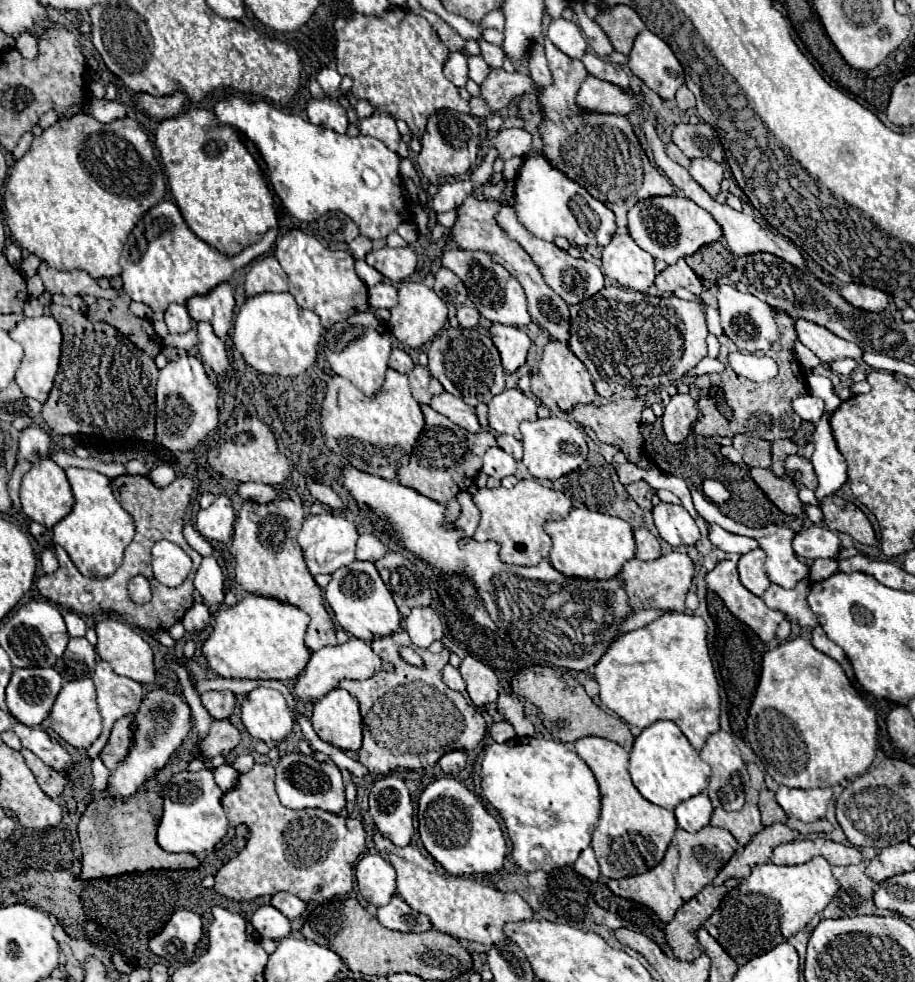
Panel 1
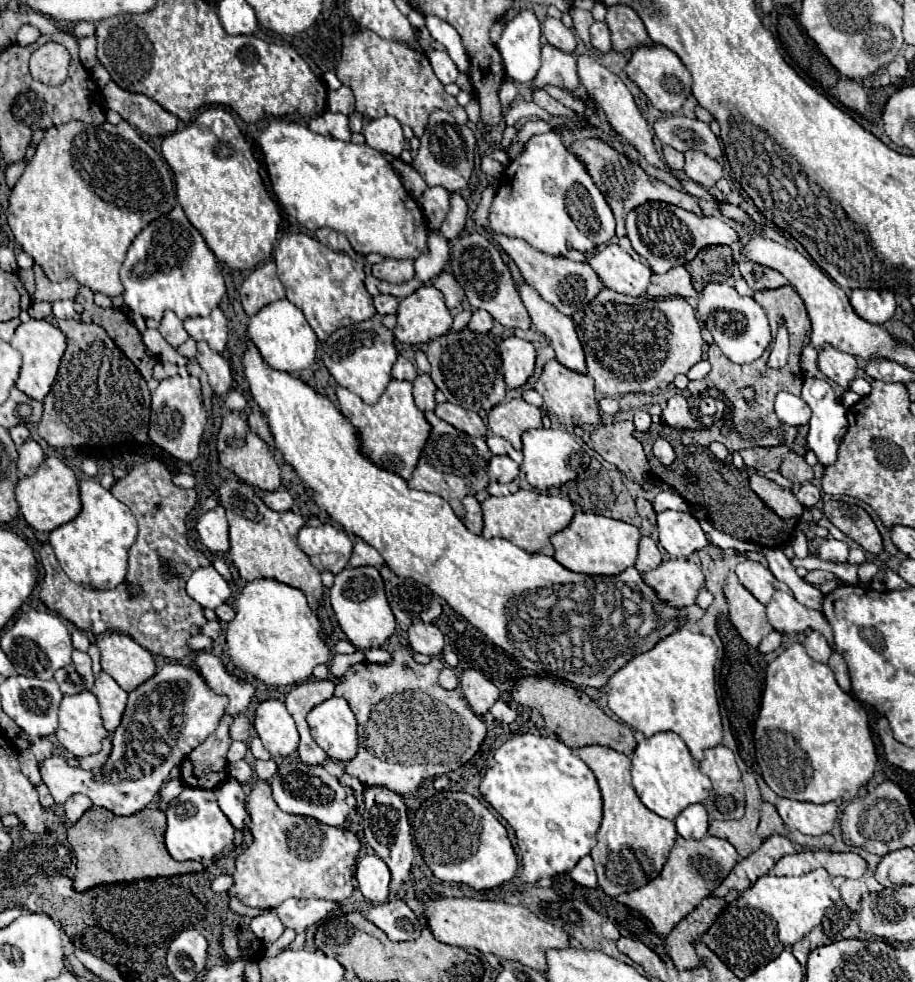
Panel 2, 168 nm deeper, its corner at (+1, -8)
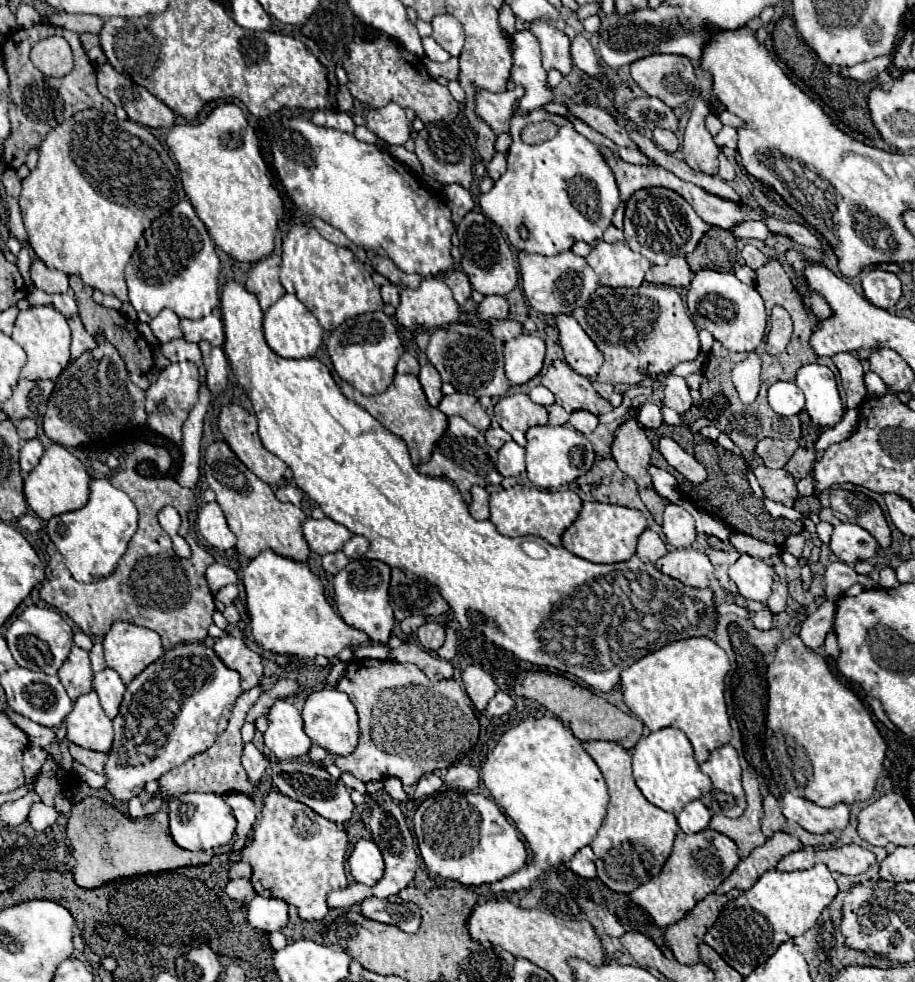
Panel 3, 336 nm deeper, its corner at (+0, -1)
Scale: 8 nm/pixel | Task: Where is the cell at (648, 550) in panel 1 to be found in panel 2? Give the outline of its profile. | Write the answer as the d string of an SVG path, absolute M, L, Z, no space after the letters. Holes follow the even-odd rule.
M641 537L641 543L639 543L639 557L637 557L637 563L635 567L639 571L651 571L655 569L659 563L661 563L661 551L657 547L657 543L651 539L651 537Z

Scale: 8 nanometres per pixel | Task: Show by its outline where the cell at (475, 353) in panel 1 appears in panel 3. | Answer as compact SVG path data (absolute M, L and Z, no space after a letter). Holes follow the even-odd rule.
M450 324L448 328L438 328L430 336L430 344L426 350L428 360L440 372L444 382L450 382L458 392L472 394L476 398L490 396L500 398L508 392L510 382L504 374L504 342L494 338L484 326L470 324Z

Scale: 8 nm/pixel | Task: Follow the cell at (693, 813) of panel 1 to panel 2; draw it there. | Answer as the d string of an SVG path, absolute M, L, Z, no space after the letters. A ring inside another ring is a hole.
M699 803L689 805L679 813L679 817L675 819L675 825L677 825L677 833L683 839L703 839L709 829L709 817L705 807Z

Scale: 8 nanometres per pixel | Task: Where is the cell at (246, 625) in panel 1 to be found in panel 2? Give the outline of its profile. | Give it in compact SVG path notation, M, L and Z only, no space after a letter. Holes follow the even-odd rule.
M255 579L249 581L241 597L237 599L237 617L227 627L227 655L233 665L267 685L293 685L303 683L319 663L327 663L331 657L331 649L327 643L327 635L323 633L323 623L317 613L309 607L301 589L291 585L283 585L275 579Z

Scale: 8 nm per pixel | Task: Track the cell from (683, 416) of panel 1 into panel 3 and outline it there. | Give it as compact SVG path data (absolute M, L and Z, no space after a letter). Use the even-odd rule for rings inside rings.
M668 376L666 386L664 386L664 406L672 408L678 414L686 414L692 408L692 398L690 398L690 388L686 386L684 378L680 376Z

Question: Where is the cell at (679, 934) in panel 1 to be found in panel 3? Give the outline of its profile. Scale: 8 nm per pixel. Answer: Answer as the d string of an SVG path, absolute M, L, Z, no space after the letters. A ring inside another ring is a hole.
M708 894L680 922L666 928L666 942L680 964L698 962L698 944L726 902L726 894Z

